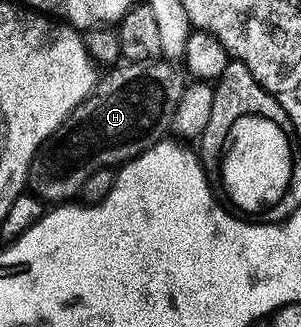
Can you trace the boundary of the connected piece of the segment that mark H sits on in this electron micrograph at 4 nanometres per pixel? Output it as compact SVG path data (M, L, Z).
M162 57L153 60L152 63L126 62L106 70L109 72L100 76L91 94L67 116L53 138L48 140L33 158L33 163L29 166L28 190L46 204L60 205L80 196L84 192L85 182L96 171L120 168L121 164L128 163L149 147L162 142L164 135L161 134L172 124L175 105L179 97L183 97L183 89L187 82L186 72L177 66L176 62Z

